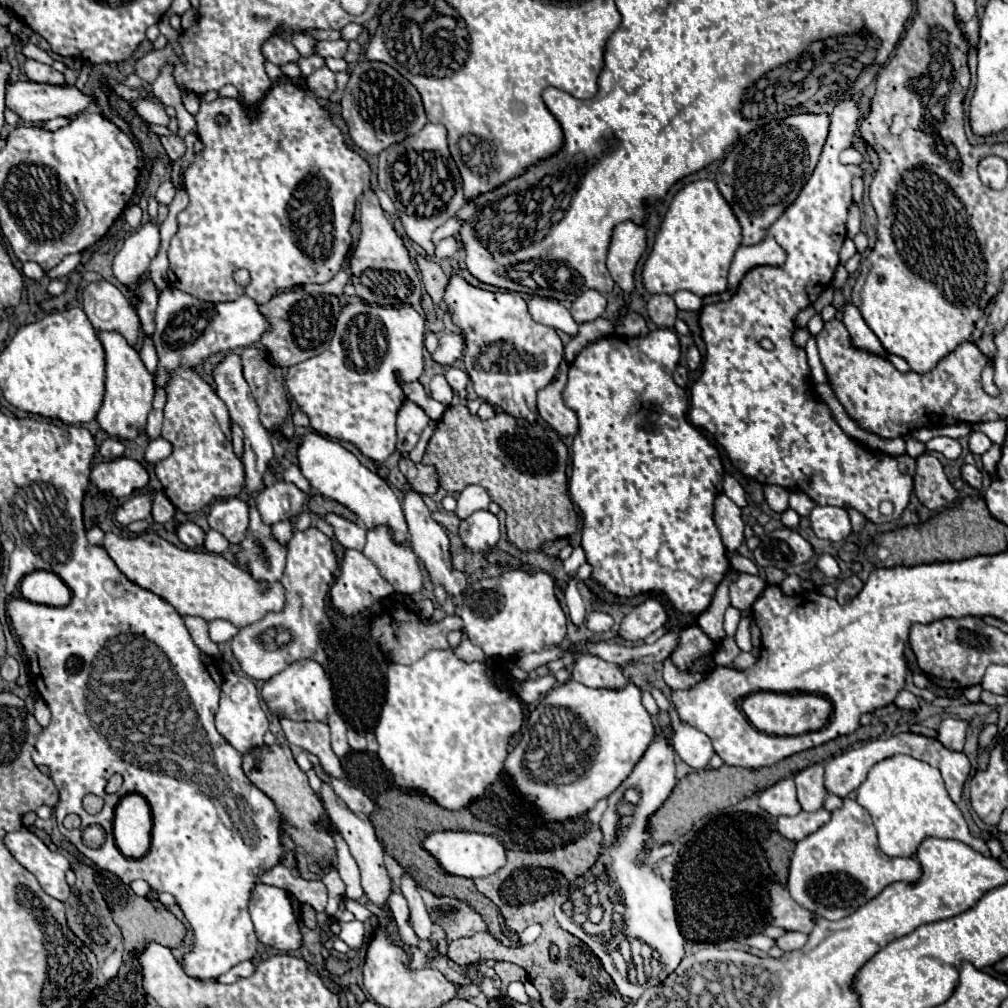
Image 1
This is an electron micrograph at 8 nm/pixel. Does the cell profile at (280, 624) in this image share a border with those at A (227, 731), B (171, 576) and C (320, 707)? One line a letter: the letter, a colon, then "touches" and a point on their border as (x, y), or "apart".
A: touches (249, 677)
B: touches (270, 612)
C: touches (285, 668)

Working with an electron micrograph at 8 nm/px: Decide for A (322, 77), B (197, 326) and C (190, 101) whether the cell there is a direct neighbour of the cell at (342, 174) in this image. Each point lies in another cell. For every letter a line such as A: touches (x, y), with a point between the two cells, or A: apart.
A: touches (312, 95)
B: touches (214, 303)
C: touches (199, 106)

